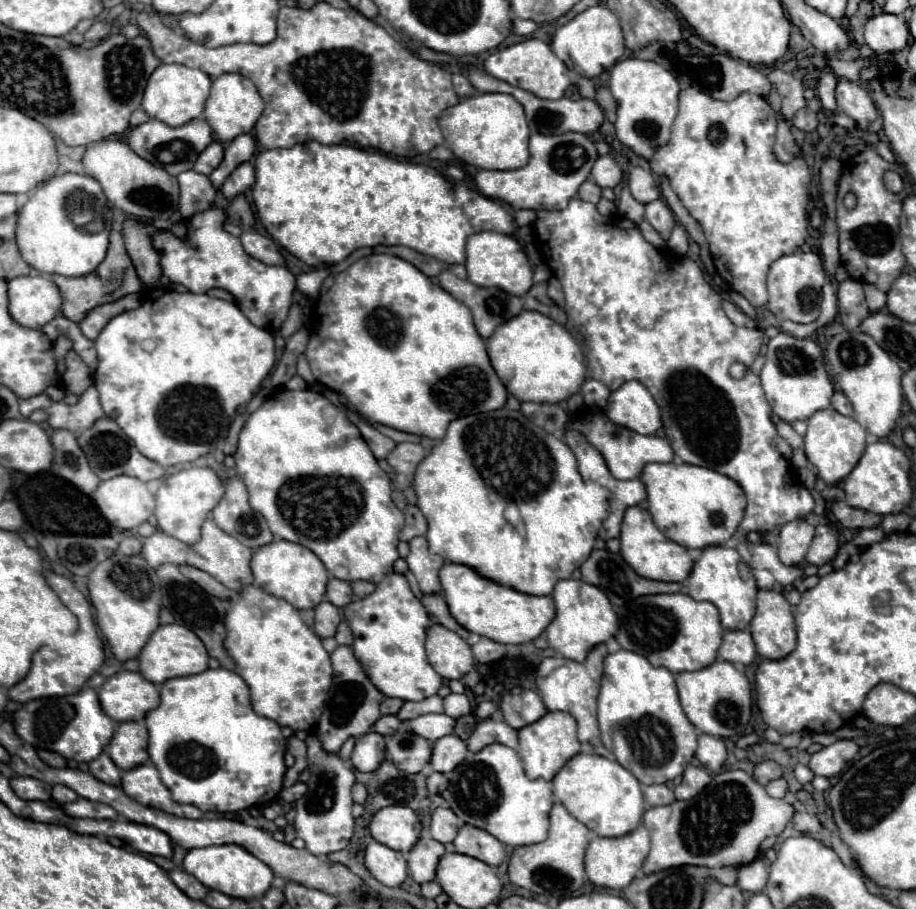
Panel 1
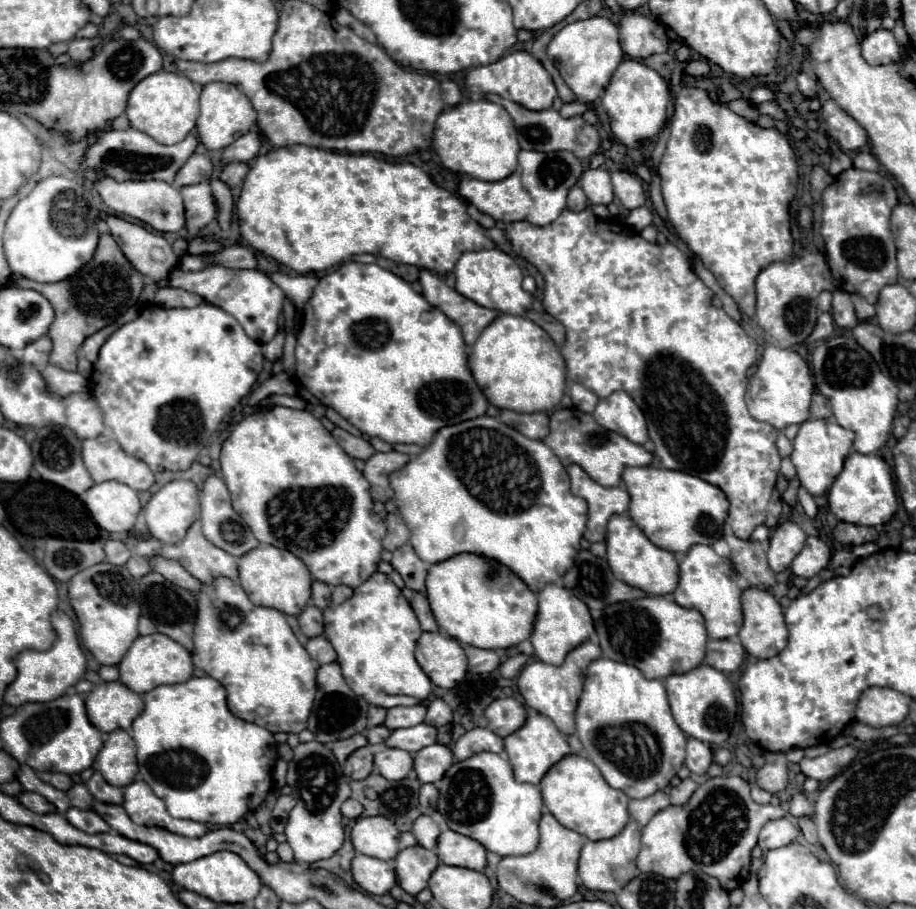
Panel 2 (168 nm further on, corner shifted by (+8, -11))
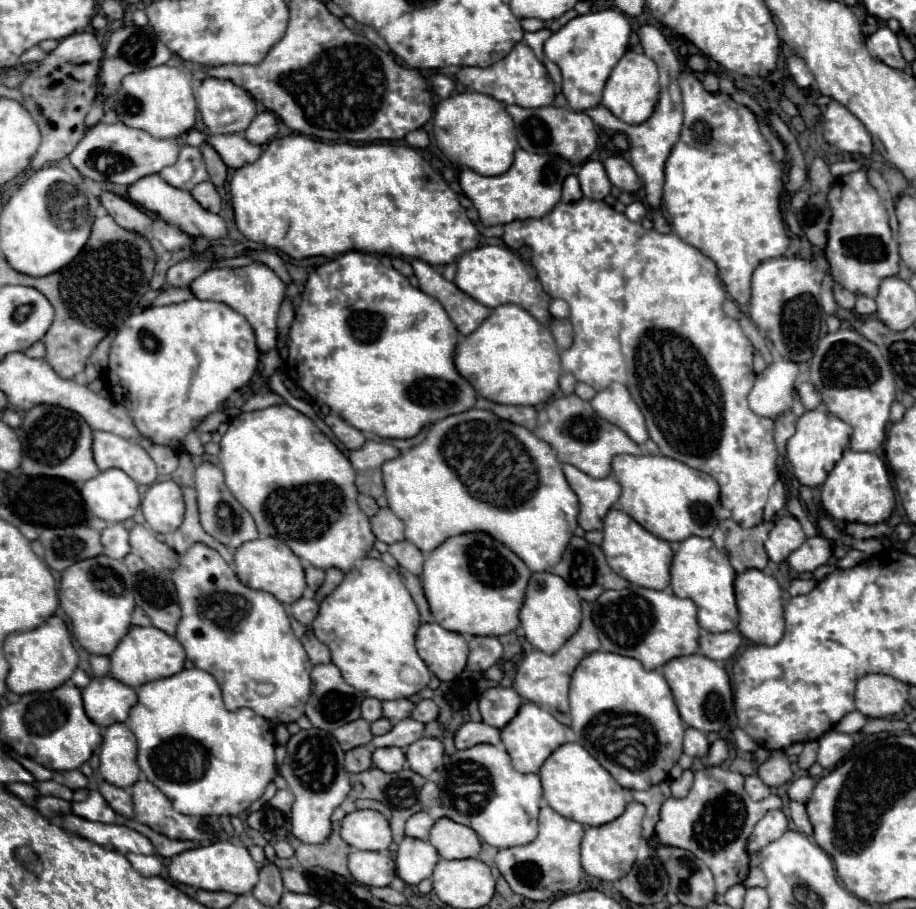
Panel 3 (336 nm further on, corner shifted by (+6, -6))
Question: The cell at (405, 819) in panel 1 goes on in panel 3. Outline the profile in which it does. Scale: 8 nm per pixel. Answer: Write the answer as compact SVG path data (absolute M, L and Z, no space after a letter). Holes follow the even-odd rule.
M356 809L342 819L342 839L352 849L364 851L388 851L392 843L392 831L388 819L378 811Z

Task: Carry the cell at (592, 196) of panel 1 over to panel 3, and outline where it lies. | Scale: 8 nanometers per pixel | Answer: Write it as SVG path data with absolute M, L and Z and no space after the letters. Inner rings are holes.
M568 175L562 187L562 201L564 203L572 203L572 201L580 201L582 199L582 189L578 183L576 175Z

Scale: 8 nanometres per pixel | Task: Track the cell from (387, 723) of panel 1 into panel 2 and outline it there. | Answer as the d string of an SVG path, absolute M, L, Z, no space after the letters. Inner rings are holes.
M384 724L382 726L374 726L374 728L368 728L368 732L366 732L366 738L368 738L370 744L384 742L388 736L390 736L390 730Z

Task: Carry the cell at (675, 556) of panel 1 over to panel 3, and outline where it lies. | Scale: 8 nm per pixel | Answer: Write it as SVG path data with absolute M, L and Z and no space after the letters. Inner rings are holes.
M610 509L604 517L604 541L602 551L608 565L626 581L638 587L648 589L666 589L668 587L668 569L672 563L672 547L668 541L648 533L640 523L632 521L624 511Z

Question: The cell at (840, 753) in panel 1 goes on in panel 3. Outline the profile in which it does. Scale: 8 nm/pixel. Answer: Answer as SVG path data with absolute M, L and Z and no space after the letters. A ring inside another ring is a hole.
M828 731L826 735L822 735L818 739L818 765L822 765L824 769L834 769L850 751L852 751L852 737L846 733L838 733L838 731Z

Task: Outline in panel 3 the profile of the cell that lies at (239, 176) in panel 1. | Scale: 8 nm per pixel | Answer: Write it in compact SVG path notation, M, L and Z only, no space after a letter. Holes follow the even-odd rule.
M240 133L232 135L208 135L208 143L216 149L216 153L222 157L226 167L240 169L252 161L256 161L262 153L258 145L252 145L244 139Z

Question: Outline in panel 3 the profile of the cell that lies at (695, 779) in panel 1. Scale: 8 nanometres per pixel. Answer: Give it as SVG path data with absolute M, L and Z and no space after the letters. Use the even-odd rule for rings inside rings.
M684 771L680 779L672 781L672 795L678 797L678 799L686 797L688 791L690 791L690 787L692 787L692 783L694 783L694 773L692 771Z

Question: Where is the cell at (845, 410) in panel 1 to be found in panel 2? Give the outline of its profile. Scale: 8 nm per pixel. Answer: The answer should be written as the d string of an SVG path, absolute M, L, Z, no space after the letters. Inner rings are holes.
M814 392L812 396L812 404L810 404L810 416L812 418L822 418L822 420L830 420L830 404L826 402L826 398L822 398L822 394Z

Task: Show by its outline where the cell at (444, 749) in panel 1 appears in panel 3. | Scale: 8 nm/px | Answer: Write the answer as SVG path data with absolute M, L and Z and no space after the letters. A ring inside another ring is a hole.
M422 737L420 741L412 743L406 749L406 759L412 771L420 773L422 777L428 777L432 771L442 767L444 759L444 745L440 739Z

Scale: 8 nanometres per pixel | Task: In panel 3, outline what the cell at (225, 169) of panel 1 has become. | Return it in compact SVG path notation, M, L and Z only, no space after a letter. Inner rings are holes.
M264 111L254 117L250 127L244 131L244 137L248 141L252 141L254 145L264 145L266 141L270 141L276 135L276 131L278 131L276 115L270 111Z

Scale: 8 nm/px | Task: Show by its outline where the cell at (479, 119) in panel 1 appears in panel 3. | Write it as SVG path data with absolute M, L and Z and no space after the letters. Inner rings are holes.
M454 93L436 105L434 139L454 163L480 175L502 175L510 169L516 151L516 127L504 103L482 93Z

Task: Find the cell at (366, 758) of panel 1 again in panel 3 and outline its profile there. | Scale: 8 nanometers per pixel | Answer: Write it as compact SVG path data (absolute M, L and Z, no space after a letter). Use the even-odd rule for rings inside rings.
M356 747L346 753L346 771L362 773L372 767L372 751L368 747Z

